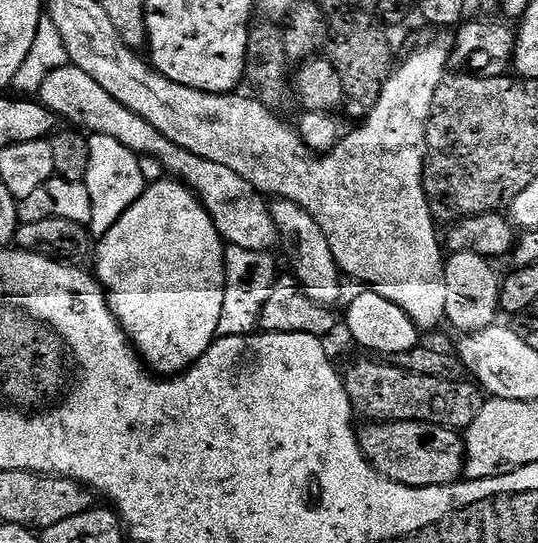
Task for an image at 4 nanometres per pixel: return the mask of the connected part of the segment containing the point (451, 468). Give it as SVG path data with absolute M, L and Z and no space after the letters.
M411 419L407 421L381 421L379 423L368 423L365 424L365 426L365 429L363 430L361 428L358 433L360 449L368 462L371 463L383 477L388 477L391 481L397 481L403 485L408 485L411 489L434 487L435 485L455 485L457 481L461 480L464 471L464 439L457 430L448 429L444 425L431 425L428 421L413 421Z

